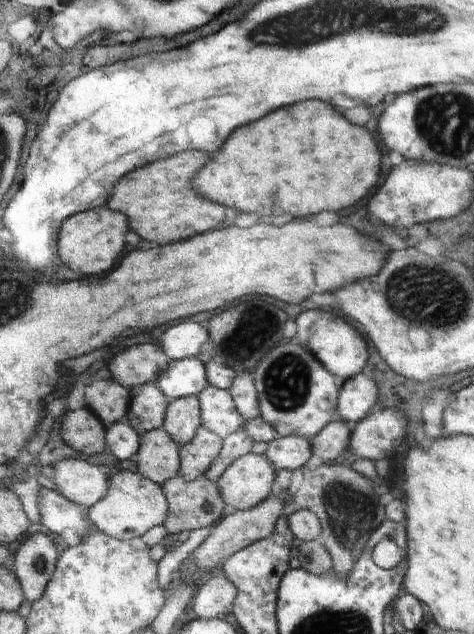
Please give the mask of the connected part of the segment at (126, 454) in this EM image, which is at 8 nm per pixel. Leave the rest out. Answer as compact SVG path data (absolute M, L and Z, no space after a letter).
M125 420L109 424L105 434L107 453L118 461L134 459L139 449L140 435Z

